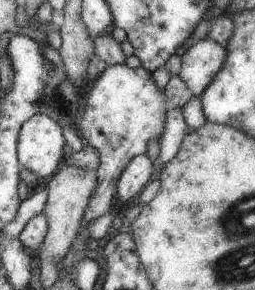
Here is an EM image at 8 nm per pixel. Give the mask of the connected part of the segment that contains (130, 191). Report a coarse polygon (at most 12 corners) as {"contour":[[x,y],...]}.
{"contour":[[145,154],[133,157],[117,178],[121,202],[135,199],[153,176]]}

